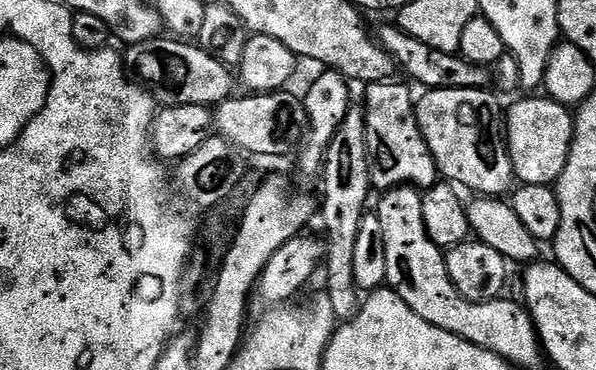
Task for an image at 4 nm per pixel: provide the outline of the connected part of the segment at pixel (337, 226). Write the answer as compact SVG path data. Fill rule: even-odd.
M350 106L347 117L343 117L343 125L339 125L325 154L325 166L321 168L319 179L320 182L325 182L321 187L321 195L319 194L319 223L321 219L325 226L323 294L331 301L331 309L335 309L338 320L348 321L356 315L357 308L363 302L355 285L353 272L355 240L359 233L359 221L367 214L368 207L365 206L369 203L369 191L373 187L369 172L365 112L360 106Z

